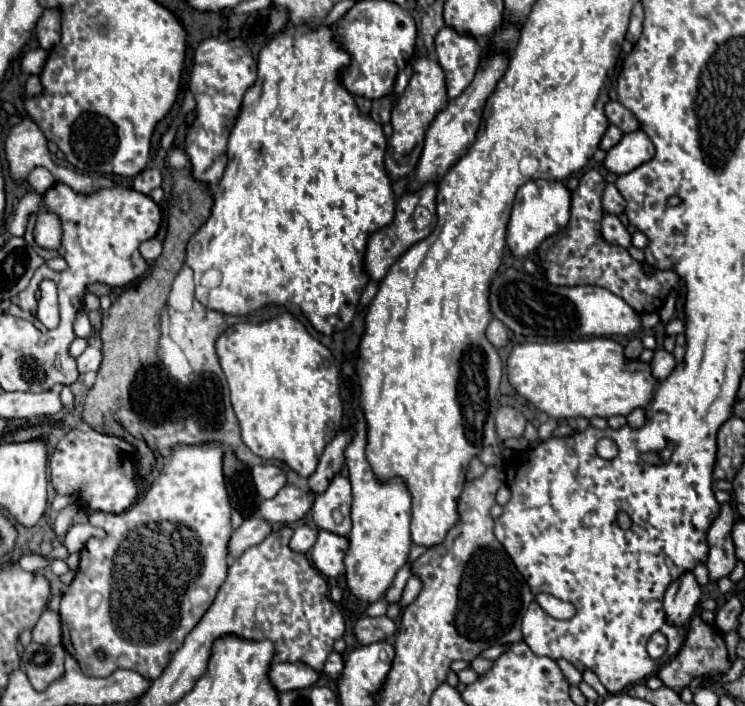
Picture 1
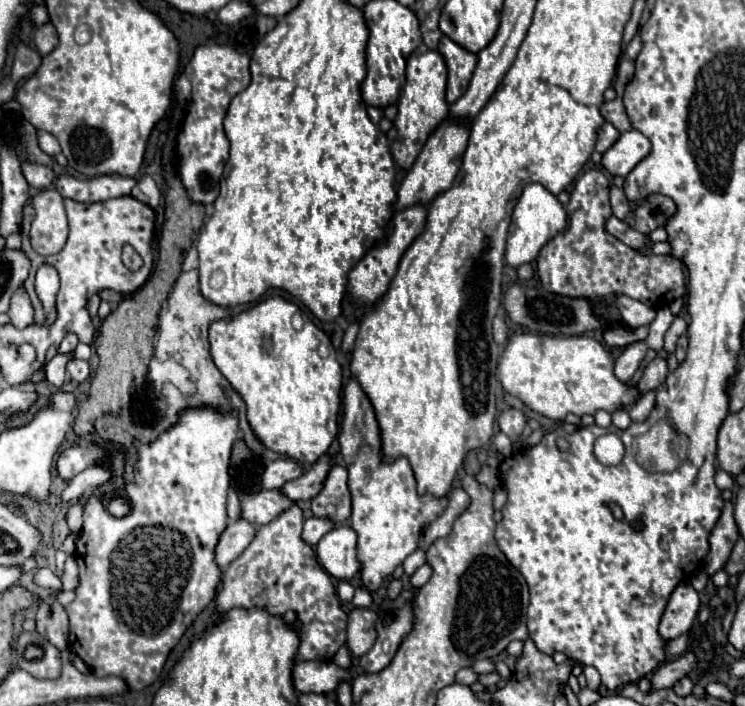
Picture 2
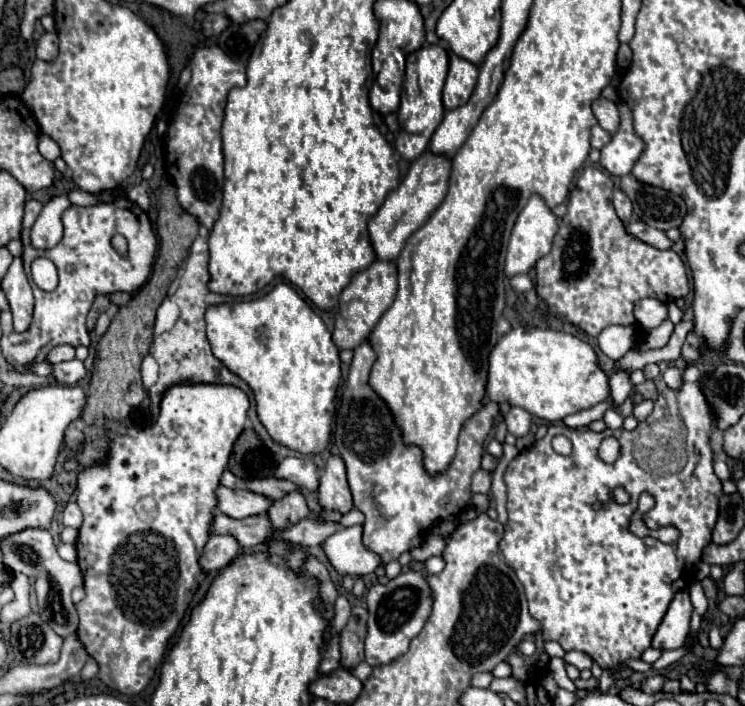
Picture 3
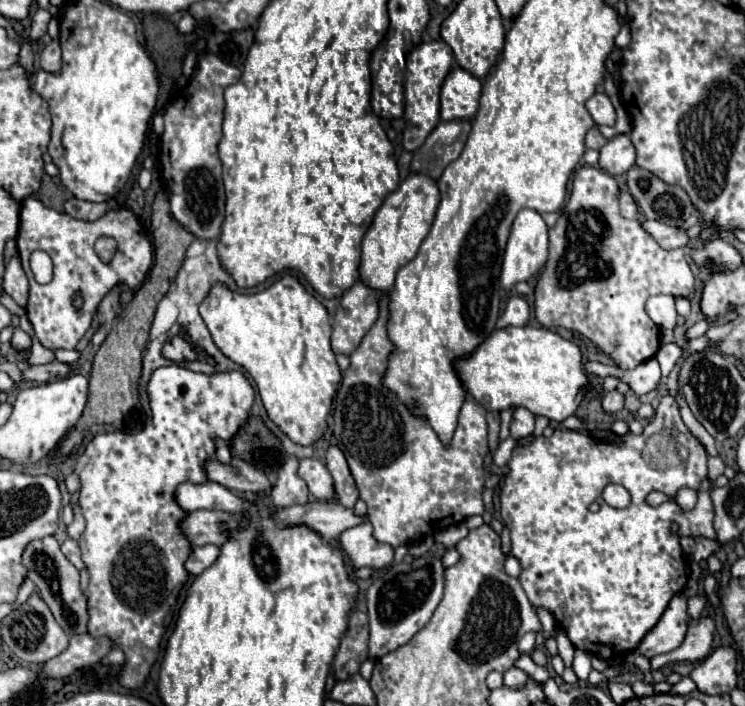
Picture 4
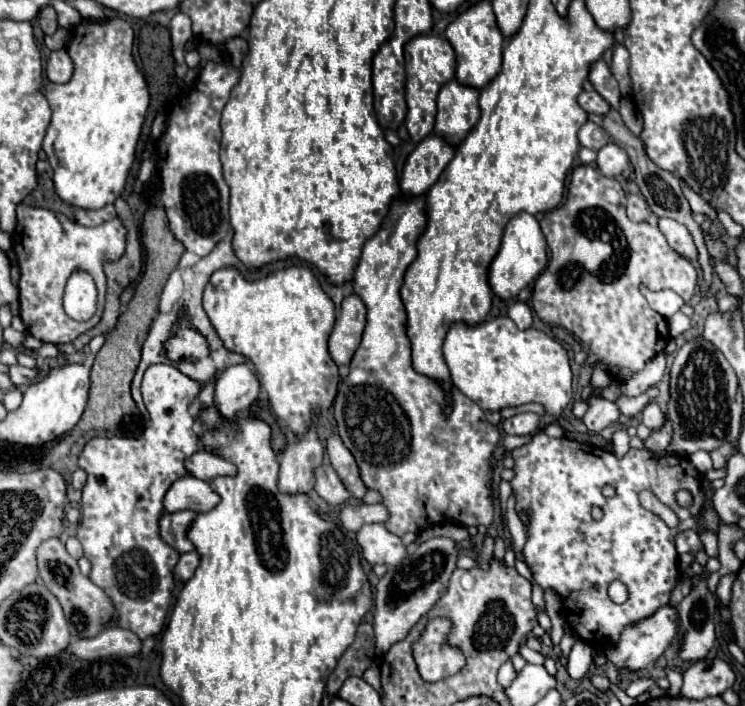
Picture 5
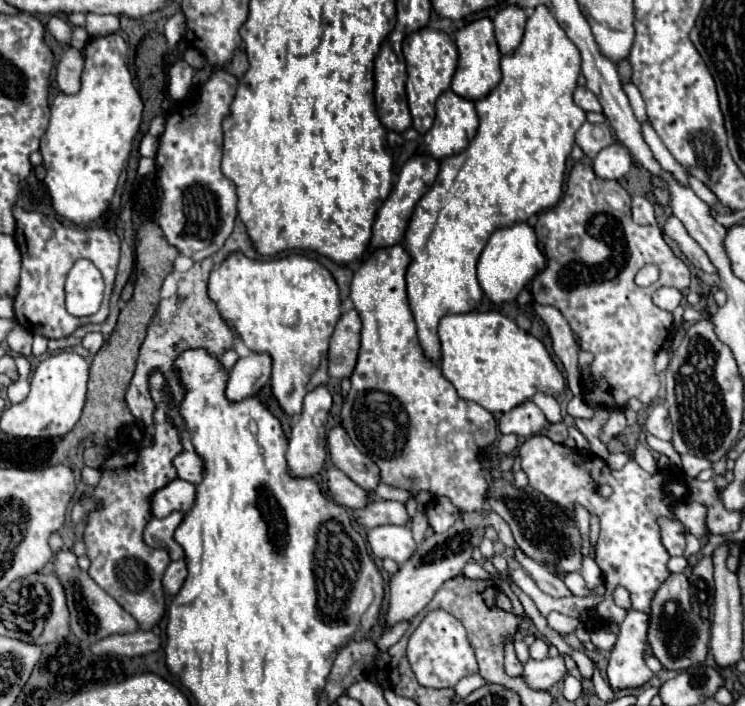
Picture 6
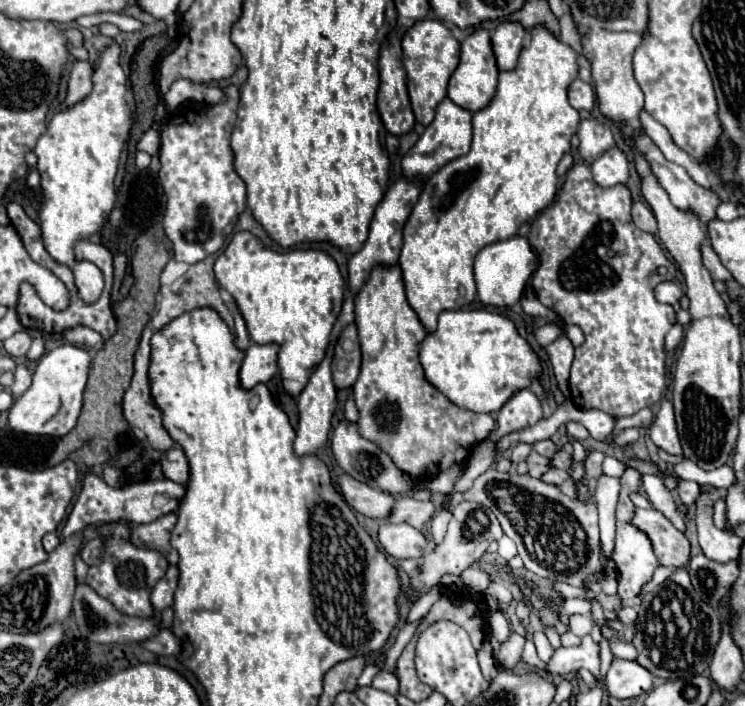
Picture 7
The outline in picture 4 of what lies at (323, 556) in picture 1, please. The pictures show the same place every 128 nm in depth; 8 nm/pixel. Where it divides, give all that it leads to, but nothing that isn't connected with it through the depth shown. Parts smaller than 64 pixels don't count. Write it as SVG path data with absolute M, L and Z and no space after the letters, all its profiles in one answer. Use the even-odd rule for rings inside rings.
M362 522L340 534L340 548L348 554L354 568L384 568L392 562L394 550L380 544L372 536L372 524Z

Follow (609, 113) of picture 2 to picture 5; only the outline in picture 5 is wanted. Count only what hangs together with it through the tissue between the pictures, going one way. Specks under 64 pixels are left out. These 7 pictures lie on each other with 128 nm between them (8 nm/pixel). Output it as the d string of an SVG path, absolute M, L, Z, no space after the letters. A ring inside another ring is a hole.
M596 90L582 92L582 94L578 96L578 104L580 104L588 114L598 114L598 116L608 114L608 110L610 110L610 104L608 104Z

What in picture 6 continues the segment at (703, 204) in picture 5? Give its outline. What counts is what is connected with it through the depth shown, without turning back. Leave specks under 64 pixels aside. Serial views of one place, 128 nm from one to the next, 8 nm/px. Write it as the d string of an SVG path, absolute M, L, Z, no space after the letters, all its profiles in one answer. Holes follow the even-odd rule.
M642 122L642 136L644 136L646 144L650 146L650 150L652 150L654 158L658 160L658 164L660 164L666 172L670 172L678 184L688 186L688 174L686 174L686 170L672 158L672 154L666 150L666 146L664 146L664 144L660 142L660 138L656 136L654 128L652 128L650 124L646 124L646 122Z

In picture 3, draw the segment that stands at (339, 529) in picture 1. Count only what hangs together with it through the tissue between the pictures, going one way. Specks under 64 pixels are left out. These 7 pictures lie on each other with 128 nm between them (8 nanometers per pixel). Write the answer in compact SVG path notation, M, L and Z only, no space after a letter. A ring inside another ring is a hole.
M330 456L324 472L320 474L320 486L316 490L318 504L324 510L346 514L352 506L352 494L346 482L346 466L340 456Z

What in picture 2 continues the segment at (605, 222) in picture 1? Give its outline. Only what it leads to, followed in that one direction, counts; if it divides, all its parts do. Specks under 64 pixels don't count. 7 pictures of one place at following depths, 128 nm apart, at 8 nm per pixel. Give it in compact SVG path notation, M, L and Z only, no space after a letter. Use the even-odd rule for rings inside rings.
M610 216L610 218L608 218L608 222L606 222L606 230L608 230L612 236L616 236L620 242L624 242L626 246L636 248L636 250L638 250L638 248L644 248L644 246L650 244L648 238L646 238L644 234L636 232L634 228L630 228L626 222L618 220L616 216Z

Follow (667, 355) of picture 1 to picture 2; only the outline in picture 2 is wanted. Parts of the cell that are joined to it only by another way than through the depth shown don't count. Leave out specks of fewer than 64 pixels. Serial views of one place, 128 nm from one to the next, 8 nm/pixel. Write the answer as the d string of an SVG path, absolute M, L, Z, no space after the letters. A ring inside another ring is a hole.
M656 356L656 358L644 368L644 376L640 378L640 384L638 384L640 394L644 394L644 392L648 392L648 390L656 390L660 384L664 384L666 376L668 376L668 362L666 362L666 358Z

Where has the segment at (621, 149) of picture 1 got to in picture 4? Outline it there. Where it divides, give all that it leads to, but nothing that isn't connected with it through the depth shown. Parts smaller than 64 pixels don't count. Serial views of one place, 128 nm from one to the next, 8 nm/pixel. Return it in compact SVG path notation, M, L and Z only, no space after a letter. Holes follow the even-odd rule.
M618 134L600 150L600 168L612 176L628 172L636 162L636 148L628 134Z

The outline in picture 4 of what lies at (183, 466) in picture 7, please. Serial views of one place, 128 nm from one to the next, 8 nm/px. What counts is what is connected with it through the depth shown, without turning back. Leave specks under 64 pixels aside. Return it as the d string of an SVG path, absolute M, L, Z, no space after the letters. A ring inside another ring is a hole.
M232 458L230 466L224 466L218 460L212 460L206 464L206 474L208 474L208 480L214 480L240 494L244 492L254 492L254 494L266 492L268 494L272 490L270 478L240 458Z

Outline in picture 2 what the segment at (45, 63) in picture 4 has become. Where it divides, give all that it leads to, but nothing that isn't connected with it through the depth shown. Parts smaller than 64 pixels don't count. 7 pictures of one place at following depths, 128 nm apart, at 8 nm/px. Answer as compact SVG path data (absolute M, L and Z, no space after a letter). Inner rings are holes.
M48 22L48 24L44 24L44 26L40 26L40 28L36 30L34 44L36 44L36 48L38 48L38 52L40 52L42 56L46 56L48 52L52 52L52 48L56 48L56 44L58 44L58 34L56 34L56 28L54 28L52 22Z

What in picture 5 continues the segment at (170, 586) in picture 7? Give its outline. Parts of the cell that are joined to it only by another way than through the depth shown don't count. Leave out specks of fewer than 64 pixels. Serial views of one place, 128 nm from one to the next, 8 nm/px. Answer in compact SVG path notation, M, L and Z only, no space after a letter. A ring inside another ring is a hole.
M186 552L186 554L182 554L180 560L178 560L178 564L176 564L176 568L174 568L176 580L182 580L182 582L190 580L192 574L194 574L194 570L198 568L198 564L200 564L200 554L198 552Z

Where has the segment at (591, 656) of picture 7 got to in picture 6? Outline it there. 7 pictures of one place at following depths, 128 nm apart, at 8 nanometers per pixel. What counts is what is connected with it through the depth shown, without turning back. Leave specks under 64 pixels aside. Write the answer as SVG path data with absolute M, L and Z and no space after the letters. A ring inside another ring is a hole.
M562 656L546 658L546 660L528 660L524 664L522 678L532 690L550 690L556 682L560 682L566 676L566 666Z

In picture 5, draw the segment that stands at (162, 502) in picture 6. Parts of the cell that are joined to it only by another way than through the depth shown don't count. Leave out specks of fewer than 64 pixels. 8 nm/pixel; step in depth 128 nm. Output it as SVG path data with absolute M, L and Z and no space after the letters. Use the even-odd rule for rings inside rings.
M186 476L176 480L166 498L164 508L166 512L180 512L180 510L194 510L194 512L210 512L220 502L218 492L204 480L198 480L194 476Z

